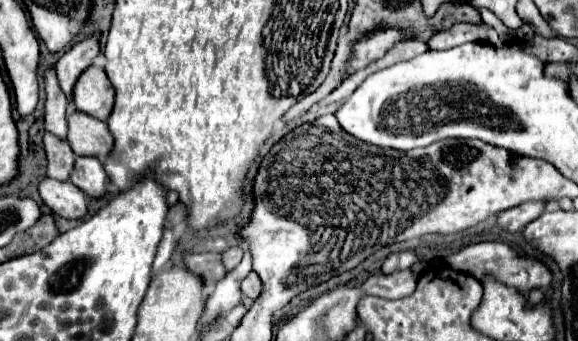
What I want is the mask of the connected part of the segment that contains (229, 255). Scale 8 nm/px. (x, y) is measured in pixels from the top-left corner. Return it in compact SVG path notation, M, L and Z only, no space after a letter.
M234 246L234 248L230 248L230 250L226 250L222 256L224 256L224 266L228 268L228 270L232 270L234 268L234 264L238 264L240 260L242 260L242 248L240 246Z

